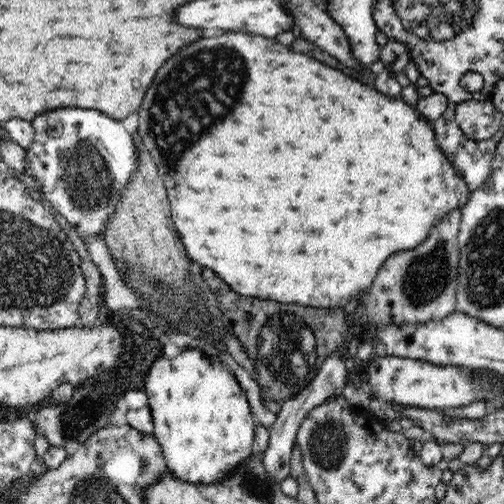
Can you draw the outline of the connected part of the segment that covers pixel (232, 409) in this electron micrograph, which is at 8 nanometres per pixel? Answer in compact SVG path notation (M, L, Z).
M187 347L178 358L164 355L158 357L150 368L150 374L146 376L144 386L147 395L145 401L149 403L153 416L153 435L160 443L169 471L176 478L190 484L216 484L220 480L226 480L238 464L252 456L256 422L246 393L239 386L234 374L228 374L228 370L220 364L216 366L204 351Z

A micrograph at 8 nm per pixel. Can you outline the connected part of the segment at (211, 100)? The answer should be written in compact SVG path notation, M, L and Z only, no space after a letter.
M224 34L186 46L156 72L138 116L138 136L164 178L172 204L172 218L186 246L188 259L204 268L212 268L242 296L313 308L344 307L360 294L368 293L372 280L375 280L374 274L382 268L388 256L423 244L428 239L428 232L452 209L461 209L471 194L460 171L440 149L433 125L418 115L414 105L407 104L401 96L397 99L386 97L374 86L366 85L340 69L330 67L306 53L292 51L290 47L279 44L278 40L265 36Z

